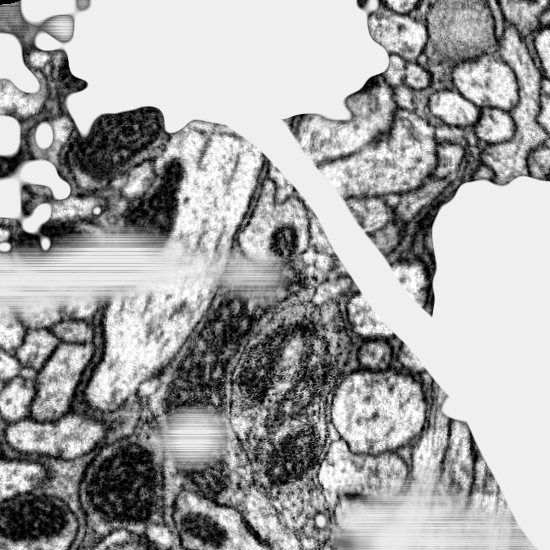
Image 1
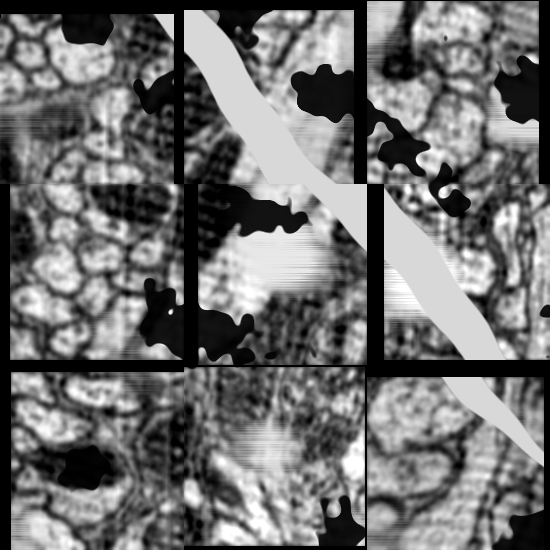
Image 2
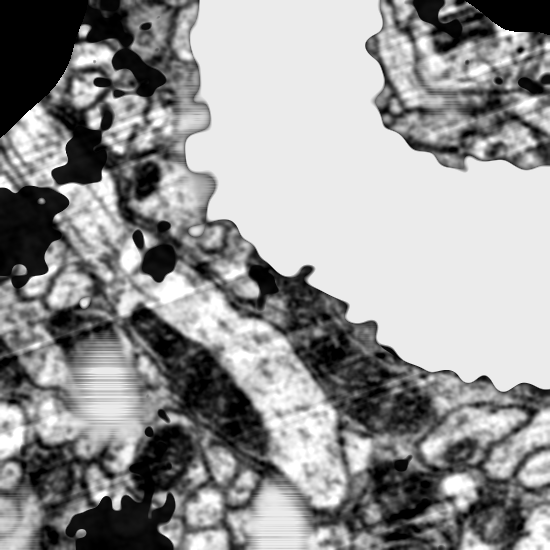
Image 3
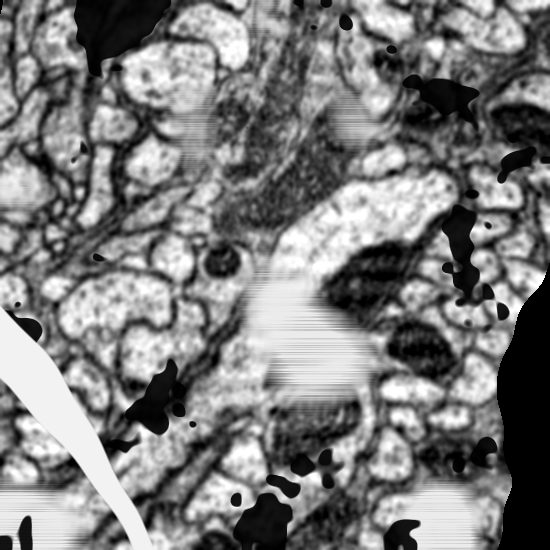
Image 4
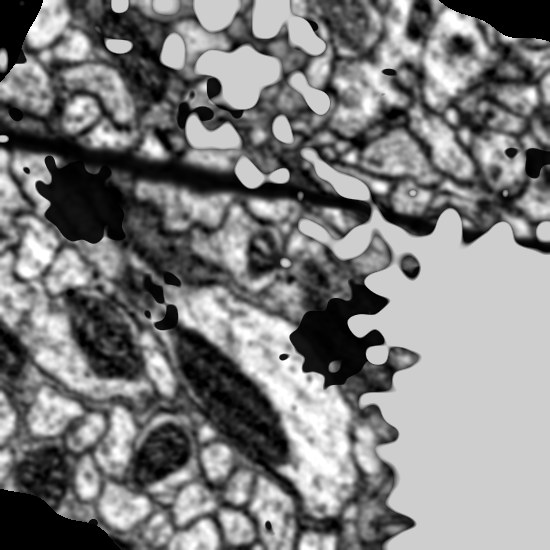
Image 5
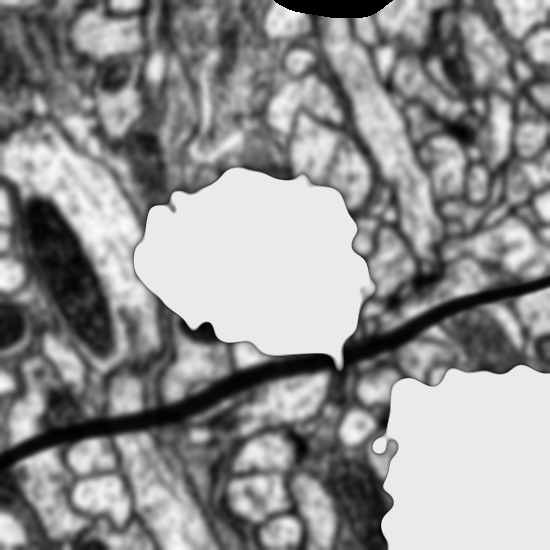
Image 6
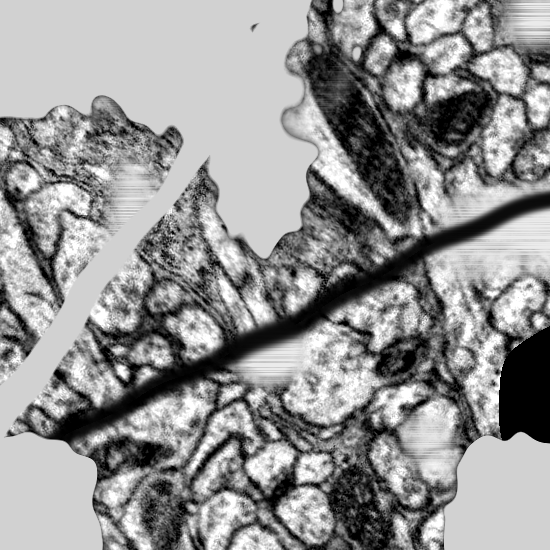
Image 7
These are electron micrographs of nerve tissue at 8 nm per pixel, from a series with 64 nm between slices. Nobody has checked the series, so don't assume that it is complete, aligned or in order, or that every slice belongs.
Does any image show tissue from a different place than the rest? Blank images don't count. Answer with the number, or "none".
none

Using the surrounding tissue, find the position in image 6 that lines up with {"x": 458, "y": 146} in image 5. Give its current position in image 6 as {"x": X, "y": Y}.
{"x": 432, "y": 209}

